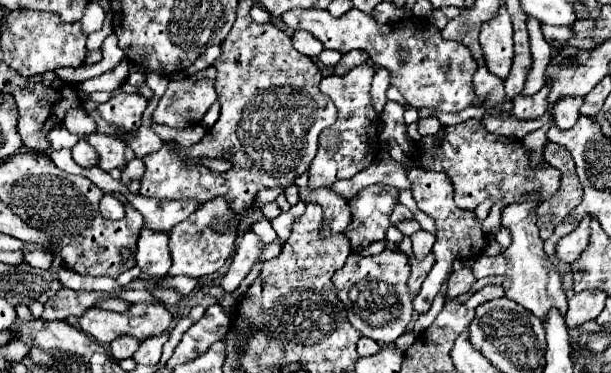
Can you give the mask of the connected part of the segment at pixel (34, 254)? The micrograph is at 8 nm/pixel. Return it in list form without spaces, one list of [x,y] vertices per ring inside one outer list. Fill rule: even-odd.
[[[28,251],[28,253],[24,253],[24,259],[26,259],[26,263],[28,263],[28,265],[32,265],[32,267],[50,269],[54,255],[44,253],[44,251]]]

